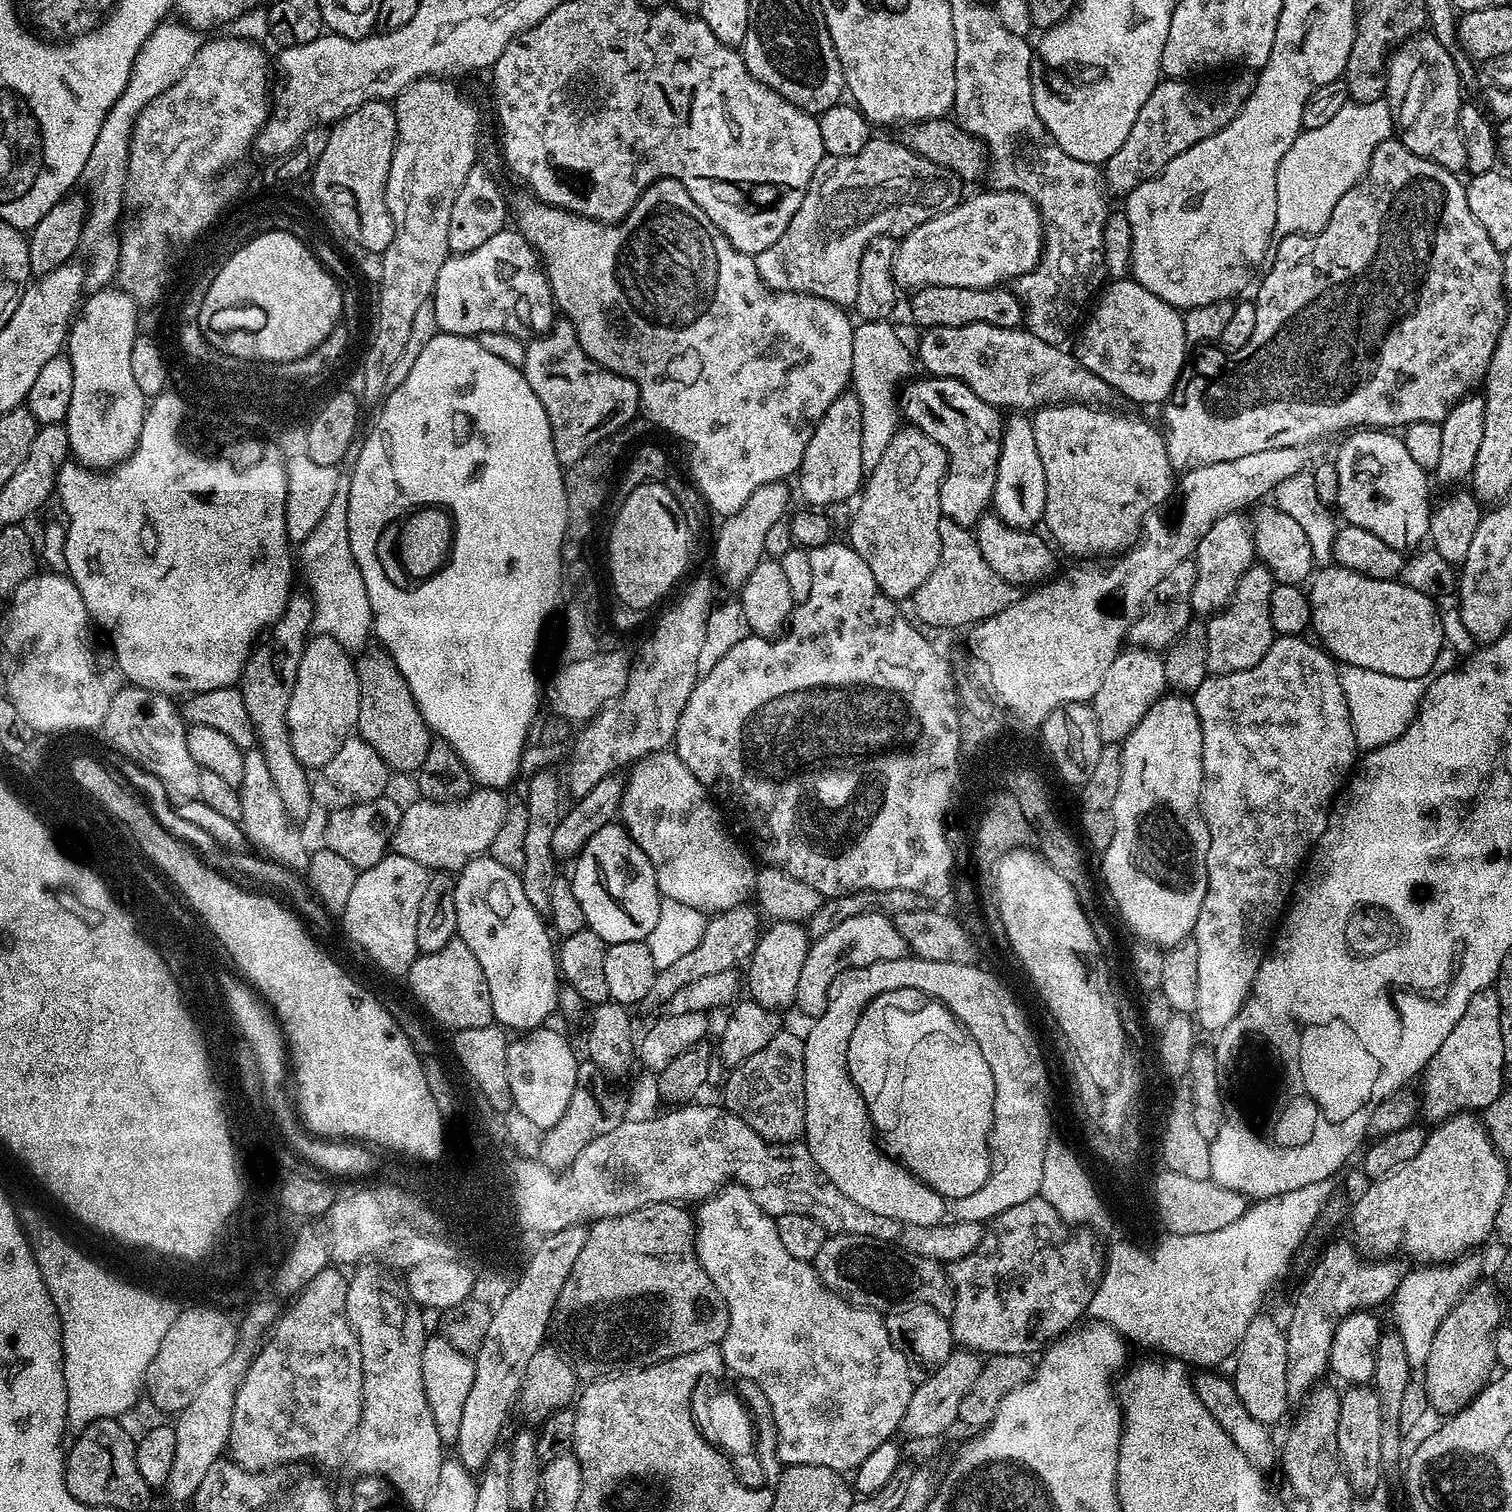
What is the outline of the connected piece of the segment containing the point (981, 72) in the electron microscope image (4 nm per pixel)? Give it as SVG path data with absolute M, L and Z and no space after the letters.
M953 3L952 21L954 22L954 46L956 47L956 61L954 62L954 70L956 71L955 123L960 129L968 132L984 144L987 151L987 159L990 161L990 167L986 172L986 177L988 176L989 182L992 183L989 185L993 189L1002 192L1020 192L1024 196L1028 196L1040 212L1040 222L1042 225L1042 263L1039 265L1038 272L1041 272L1044 276L1029 274L1019 277L1015 281L1014 291L1025 309L1032 308L1035 304L1044 304L1044 308L1048 313L1045 314L1044 320L1040 316L1034 317L1032 324L1030 324L1030 330L1038 338L1042 338L1042 342L1050 342L1055 348L1064 348L1067 345L1067 340L1072 336L1072 327L1076 324L1076 315L1079 314L1080 308L1086 307L1085 309L1087 309L1089 307L1090 301L1093 299L1092 291L1099 286L1100 279L1105 279L1106 276L1104 270L1104 220L1109 214L1109 209L1107 207L1104 208L1104 196L1106 197L1106 192L1102 187L1101 173L1095 164L1087 164L1078 158L1070 158L1070 154L1066 154L1066 150L1062 150L1058 146L1058 142L1054 142L1054 138L1046 130L1043 122L1040 121L1034 108L1034 98L1032 97L1032 81L1034 79L1034 73L1032 73L1032 60L1034 64L1033 45L1031 48L1027 44L1029 41L1025 37L1018 34L1010 34L1010 30L1006 30L1006 26L1002 26L1002 22L996 17L995 11L991 7L979 8L976 4Z

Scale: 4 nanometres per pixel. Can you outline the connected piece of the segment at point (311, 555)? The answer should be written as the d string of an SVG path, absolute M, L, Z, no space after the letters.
M347 487L337 489L321 520L299 545L298 564L304 567L304 580L308 583L306 592L312 602L311 631L334 638L334 642L343 648L363 649L373 635L374 625L366 582L362 582L362 570L358 570L354 550L350 550Z

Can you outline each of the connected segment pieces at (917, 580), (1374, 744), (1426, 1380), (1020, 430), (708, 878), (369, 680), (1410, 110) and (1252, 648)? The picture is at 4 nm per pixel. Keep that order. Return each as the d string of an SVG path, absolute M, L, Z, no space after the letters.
M908 426L905 432L900 430L895 433L883 451L878 466L867 473L862 485L862 491L858 496L860 505L855 505L846 536L850 541L850 547L862 558L862 562L866 562L866 566L870 566L870 574L874 574L874 582L880 587L881 593L893 601L901 602L900 600L904 599L907 601L919 590L922 582L926 582L926 578L934 574L938 566L940 557L938 526L942 519L940 487L946 473L948 473L948 451L917 427Z
M1340 664L1338 671L1356 735L1356 747L1364 752L1372 752L1400 739L1420 711L1420 703L1429 686L1427 679L1394 678L1390 674L1378 674L1378 670L1366 670L1362 666Z
M1484 1283L1473 1284L1460 1297L1434 1334L1430 1358L1426 1358L1422 1369L1422 1381L1433 1413L1455 1414L1463 1410L1489 1383L1492 1368L1497 1367L1492 1334L1502 1323L1502 1304L1497 1289Z
M1024 414L1009 416L1012 417L1007 417L1004 438L1000 441L1000 461L996 471L996 485L992 491L991 507L1007 527L1032 530L1036 528L1035 524L1039 525L1044 519L1046 470L1042 470L1042 458L1038 458L1038 446L1034 446L1031 419Z
M668 750L637 759L630 771L628 785L618 796L618 820L644 851L646 858L650 858L661 897L686 902L686 906L694 906L705 914L719 914L743 905L753 895L758 868L752 865L753 857L748 857L724 829L720 821L721 809L714 803L708 789L703 788L688 767Z
M365 647L354 660L360 691L355 731L359 739L378 750L393 773L415 774L419 772L422 762L426 762L426 754L434 739L433 733L414 702L406 678L402 678L402 670L398 670L387 648L372 647Z
M1420 34L1404 40L1402 46L1391 53L1386 72L1389 77L1408 76L1400 109L1397 107L1394 112L1394 124L1398 129L1400 143L1405 144L1414 154L1460 174L1466 168L1466 152L1458 126L1462 80L1456 73L1456 63L1453 53L1443 49L1431 34Z
M1253 566L1242 574L1227 608L1215 613L1207 621L1208 649L1206 662L1213 676L1234 674L1238 670L1250 670L1262 662L1266 650L1274 639L1270 622L1270 594L1274 587L1271 572L1263 566Z

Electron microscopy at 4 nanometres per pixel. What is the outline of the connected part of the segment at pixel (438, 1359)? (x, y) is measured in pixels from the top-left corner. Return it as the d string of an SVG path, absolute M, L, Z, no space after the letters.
M442 1334L429 1335L422 1350L422 1386L426 1390L426 1402L434 1414L434 1426L438 1426L438 1438L445 1446L455 1445L459 1438L463 1406L474 1385L476 1361L469 1353L454 1350Z

